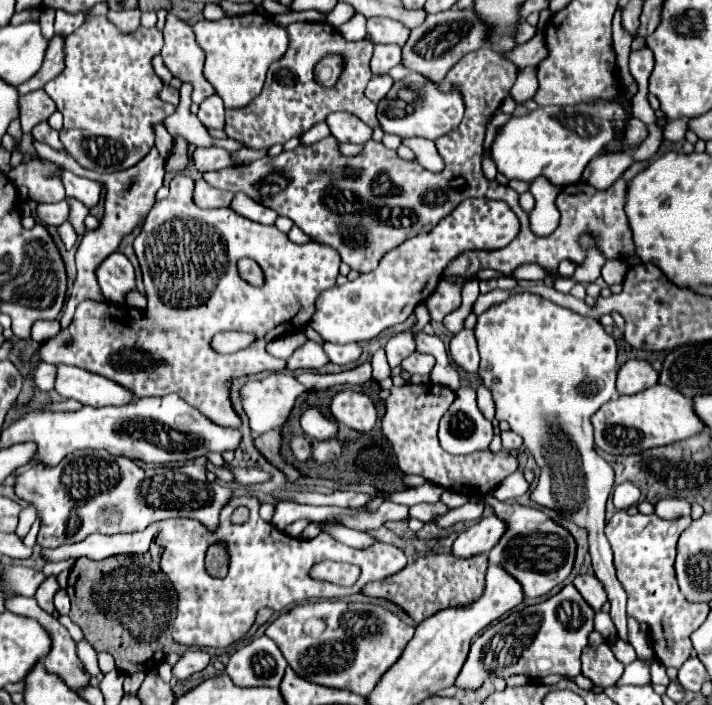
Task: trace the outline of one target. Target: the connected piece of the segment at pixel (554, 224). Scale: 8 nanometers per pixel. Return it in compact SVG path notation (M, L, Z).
M538 178L530 184L530 192L536 200L530 212L530 226L536 236L548 236L558 228L560 212L556 208L556 196L562 189L562 186L553 185L544 178Z

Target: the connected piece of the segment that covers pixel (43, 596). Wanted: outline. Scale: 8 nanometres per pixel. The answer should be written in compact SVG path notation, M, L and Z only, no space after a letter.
M48 576L48 578L40 584L40 588L38 588L36 596L34 596L36 602L38 602L38 606L40 606L42 610L54 614L54 604L52 604L52 600L54 600L54 596L56 596L58 590L60 590L60 584L58 584L56 576Z

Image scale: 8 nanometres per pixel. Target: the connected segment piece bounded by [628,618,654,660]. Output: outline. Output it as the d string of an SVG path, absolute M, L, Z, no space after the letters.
M628 618L628 642L634 646L638 658L642 660L648 660L654 656L652 652L652 642L650 642L650 636L644 634L640 628L638 628L638 622L634 618Z

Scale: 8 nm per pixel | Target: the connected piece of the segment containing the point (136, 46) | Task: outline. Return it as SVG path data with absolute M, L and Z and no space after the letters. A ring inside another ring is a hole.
M84 12L84 14L86 14L84 24L82 24L76 32L72 32L72 34L66 38L66 48L64 48L64 52L66 52L66 68L64 68L64 72L62 72L58 78L50 80L50 82L44 86L44 90L46 90L48 96L56 102L58 110L60 110L62 116L64 116L64 128L60 130L60 140L62 140L64 148L68 150L68 154L70 154L80 166L90 168L90 170L96 170L96 172L126 170L126 168L132 168L134 164L138 164L138 162L152 150L152 146L154 146L154 124L162 122L166 116L170 116L170 114L176 110L172 104L160 100L158 94L160 94L160 90L162 90L164 84L162 84L162 80L156 76L156 72L154 72L154 68L152 68L152 58L154 58L156 54L160 54L160 48L162 48L162 44L164 44L162 32L160 32L158 28L138 26L134 32L124 34L124 32L120 32L120 30L116 28L116 24L112 24L106 16L88 16L88 12Z

